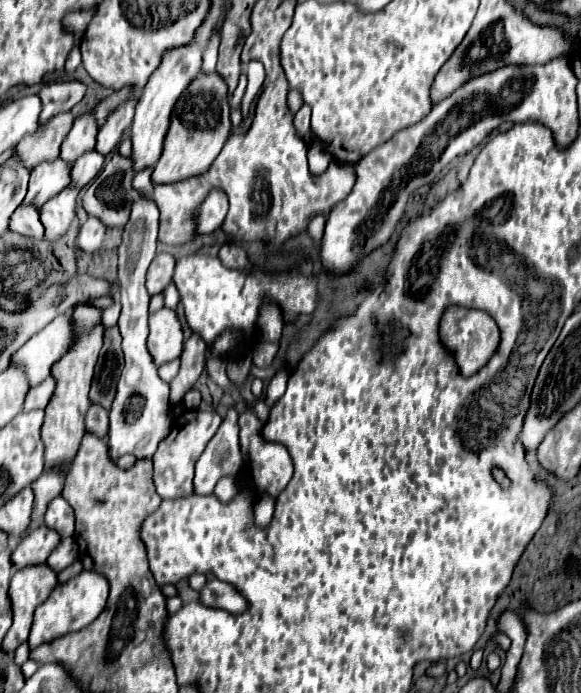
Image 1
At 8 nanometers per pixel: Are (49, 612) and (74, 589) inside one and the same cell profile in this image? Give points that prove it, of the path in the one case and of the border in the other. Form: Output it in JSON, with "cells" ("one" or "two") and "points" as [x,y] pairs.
{"cells":"one","points":[[62,602]]}

